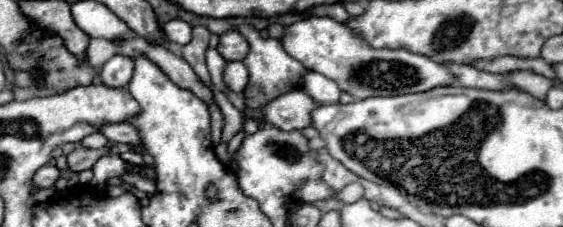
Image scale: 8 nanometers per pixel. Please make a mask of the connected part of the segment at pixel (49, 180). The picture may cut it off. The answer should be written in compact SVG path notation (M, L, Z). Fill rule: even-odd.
M48 164L48 166L42 166L42 168L34 174L32 186L34 186L34 188L52 188L58 178L60 178L60 170L58 170L56 166Z

